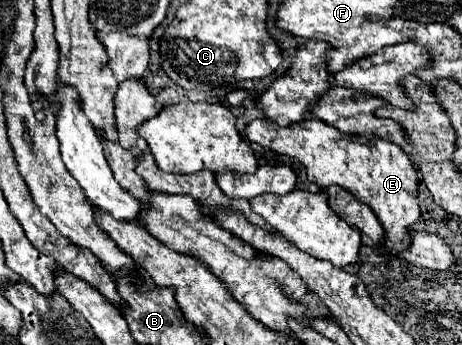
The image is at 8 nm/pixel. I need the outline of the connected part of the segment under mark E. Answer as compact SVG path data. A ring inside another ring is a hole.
M253 120L245 128L247 140L257 142L277 154L299 160L307 168L307 180L320 188L331 185L343 186L349 190L359 202L367 204L379 222L383 224L383 254L391 254L395 250L407 250L411 244L409 226L415 224L421 216L417 198L417 170L409 162L407 154L389 140L367 140L361 136L347 136L335 130L321 120L303 120L299 124L291 124L281 128L271 120Z

